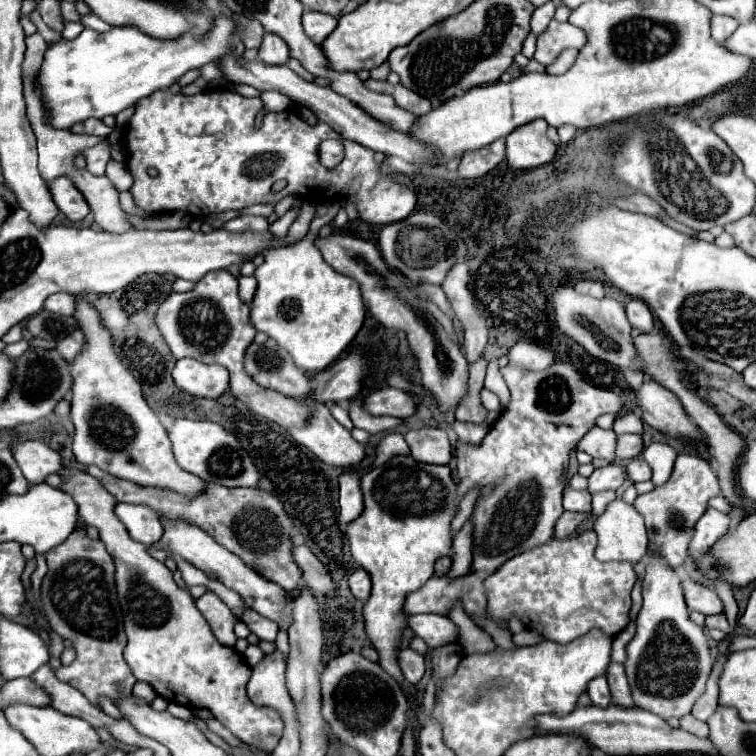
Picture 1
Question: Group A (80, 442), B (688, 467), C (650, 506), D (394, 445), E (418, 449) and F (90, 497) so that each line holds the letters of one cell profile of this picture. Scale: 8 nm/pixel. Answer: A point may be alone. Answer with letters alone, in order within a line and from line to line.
A
B C
D
E
F

